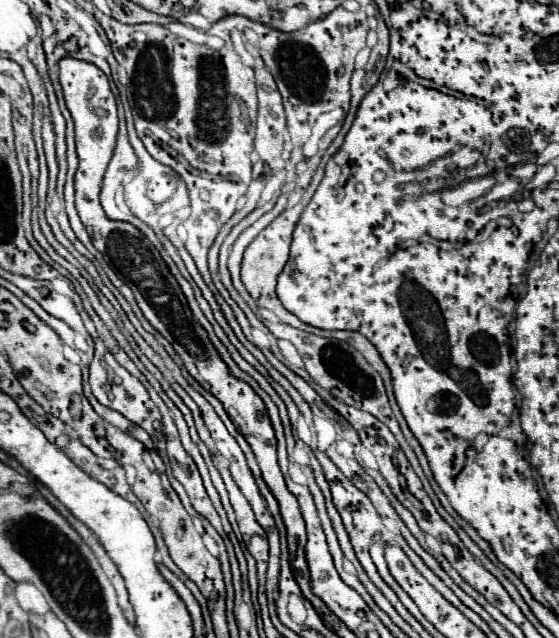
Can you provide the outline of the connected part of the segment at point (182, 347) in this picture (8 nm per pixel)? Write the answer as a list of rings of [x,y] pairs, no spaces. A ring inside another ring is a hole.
[[[66,56],[58,62],[58,66],[60,66],[58,82],[62,86],[66,106],[72,114],[72,120],[76,126],[76,152],[78,152],[78,170],[76,170],[76,182],[74,182],[76,210],[78,210],[84,226],[88,226],[88,232],[90,232],[90,238],[92,238],[96,250],[100,250],[100,254],[112,266],[116,276],[132,288],[134,298],[136,298],[144,318],[174,346],[178,356],[184,360],[184,366],[190,372],[190,376],[204,390],[214,394],[224,404],[230,420],[238,426],[238,430],[250,444],[250,448],[258,460],[258,466],[262,470],[262,478],[280,504],[280,514],[284,518],[286,532],[288,532],[288,550],[290,550],[290,564],[292,564],[294,578],[296,578],[302,594],[308,596],[310,572],[308,572],[308,564],[306,564],[306,556],[304,556],[306,528],[304,528],[304,520],[300,516],[298,500],[296,500],[296,496],[292,496],[292,492],[288,492],[288,488],[284,484],[284,476],[282,476],[278,460],[276,460],[276,438],[274,438],[274,430],[272,430],[270,418],[266,414],[264,402],[246,382],[230,376],[226,364],[220,360],[218,352],[214,350],[212,342],[208,340],[206,330],[194,320],[178,282],[174,280],[174,276],[170,274],[168,266],[160,258],[158,250],[150,244],[150,240],[146,236],[142,236],[142,232],[138,228],[134,228],[132,224],[114,222],[114,220],[106,218],[106,214],[100,206],[98,194],[100,194],[104,172],[108,168],[108,162],[110,162],[114,146],[116,146],[116,134],[118,134],[116,98],[110,90],[106,74],[92,62]],[[105,98],[108,98],[108,110],[104,116],[98,116],[95,110],[101,107],[105,108]]]

